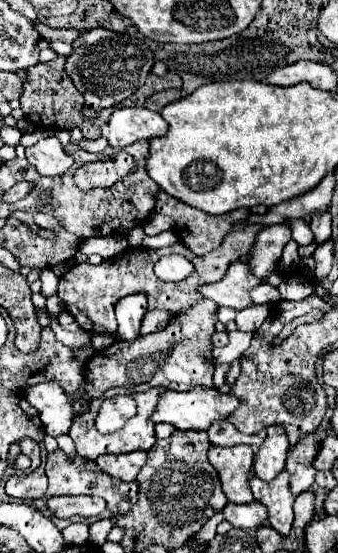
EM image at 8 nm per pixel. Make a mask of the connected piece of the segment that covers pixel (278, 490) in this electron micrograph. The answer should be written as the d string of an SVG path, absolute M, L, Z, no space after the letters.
M281 471L273 481L261 481L253 477L251 481L253 497L267 507L269 523L281 535L289 535L293 523L293 501L295 497L289 491L289 473Z

